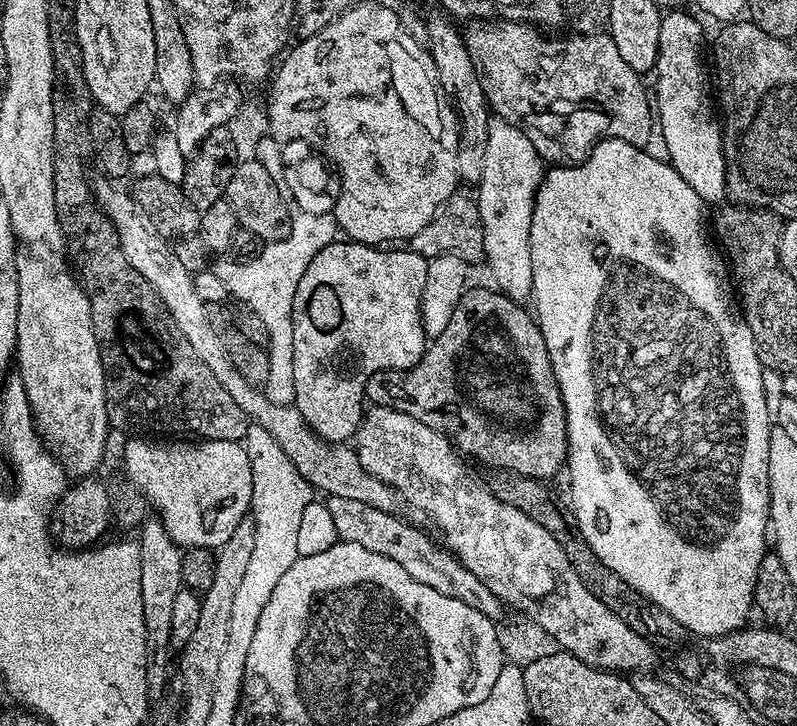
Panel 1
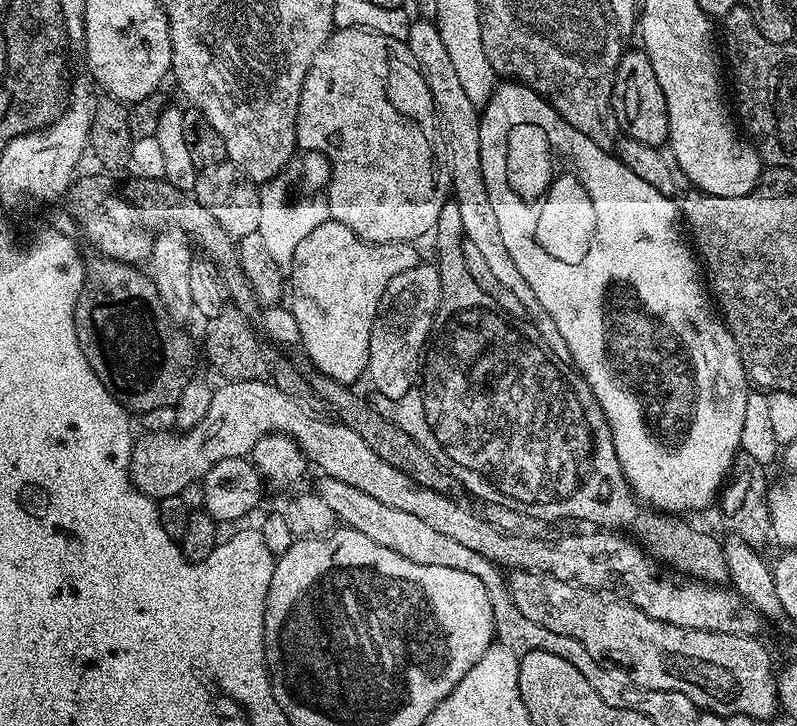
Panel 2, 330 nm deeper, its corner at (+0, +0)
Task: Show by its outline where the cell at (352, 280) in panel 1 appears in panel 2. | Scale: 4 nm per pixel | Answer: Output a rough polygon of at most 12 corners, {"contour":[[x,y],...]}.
{"contour":[[329,218],[292,255],[290,309],[311,367],[368,371],[390,278],[417,245],[367,244]]}

